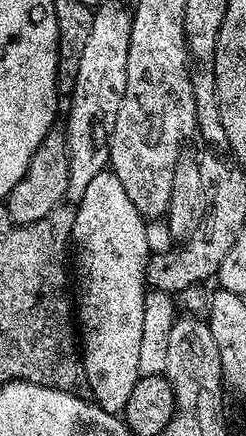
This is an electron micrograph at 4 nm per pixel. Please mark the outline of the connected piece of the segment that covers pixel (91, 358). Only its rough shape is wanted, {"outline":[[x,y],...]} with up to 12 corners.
{"outline":[[110,169],[75,204],[87,390],[140,379],[148,227]]}

